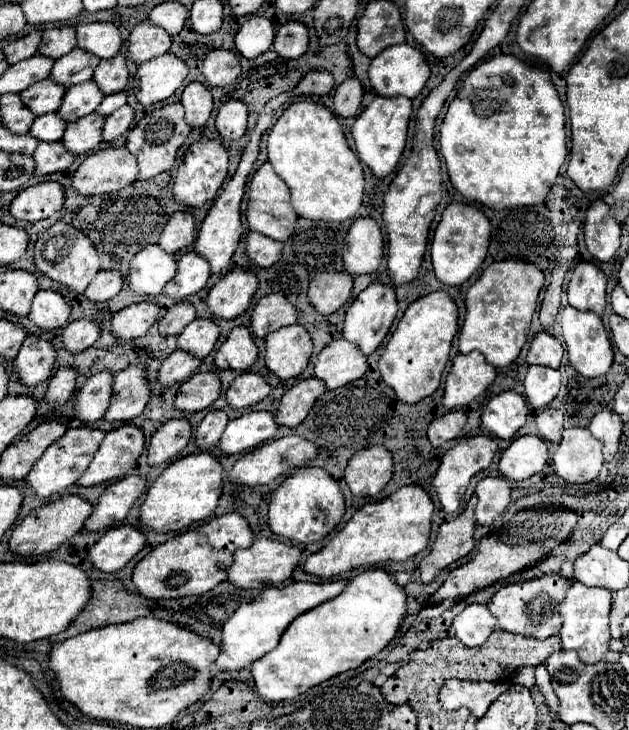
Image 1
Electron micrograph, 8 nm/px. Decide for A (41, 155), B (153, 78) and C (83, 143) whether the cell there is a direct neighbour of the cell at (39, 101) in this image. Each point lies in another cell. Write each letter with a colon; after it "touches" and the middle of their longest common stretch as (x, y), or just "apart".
A: apart
B: apart
C: apart

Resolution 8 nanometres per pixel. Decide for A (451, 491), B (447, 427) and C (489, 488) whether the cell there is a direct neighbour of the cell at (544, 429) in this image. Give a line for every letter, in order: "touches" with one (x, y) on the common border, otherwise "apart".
A: apart
B: apart
C: apart

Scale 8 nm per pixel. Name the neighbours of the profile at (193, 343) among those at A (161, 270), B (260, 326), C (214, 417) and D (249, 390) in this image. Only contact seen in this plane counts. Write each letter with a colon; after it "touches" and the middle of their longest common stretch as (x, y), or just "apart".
A: apart
B: apart
C: apart
D: apart

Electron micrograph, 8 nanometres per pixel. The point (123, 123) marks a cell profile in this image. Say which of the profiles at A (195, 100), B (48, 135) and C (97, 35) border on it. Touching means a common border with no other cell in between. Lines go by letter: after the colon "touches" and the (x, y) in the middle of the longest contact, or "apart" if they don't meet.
A: apart
B: apart
C: apart

